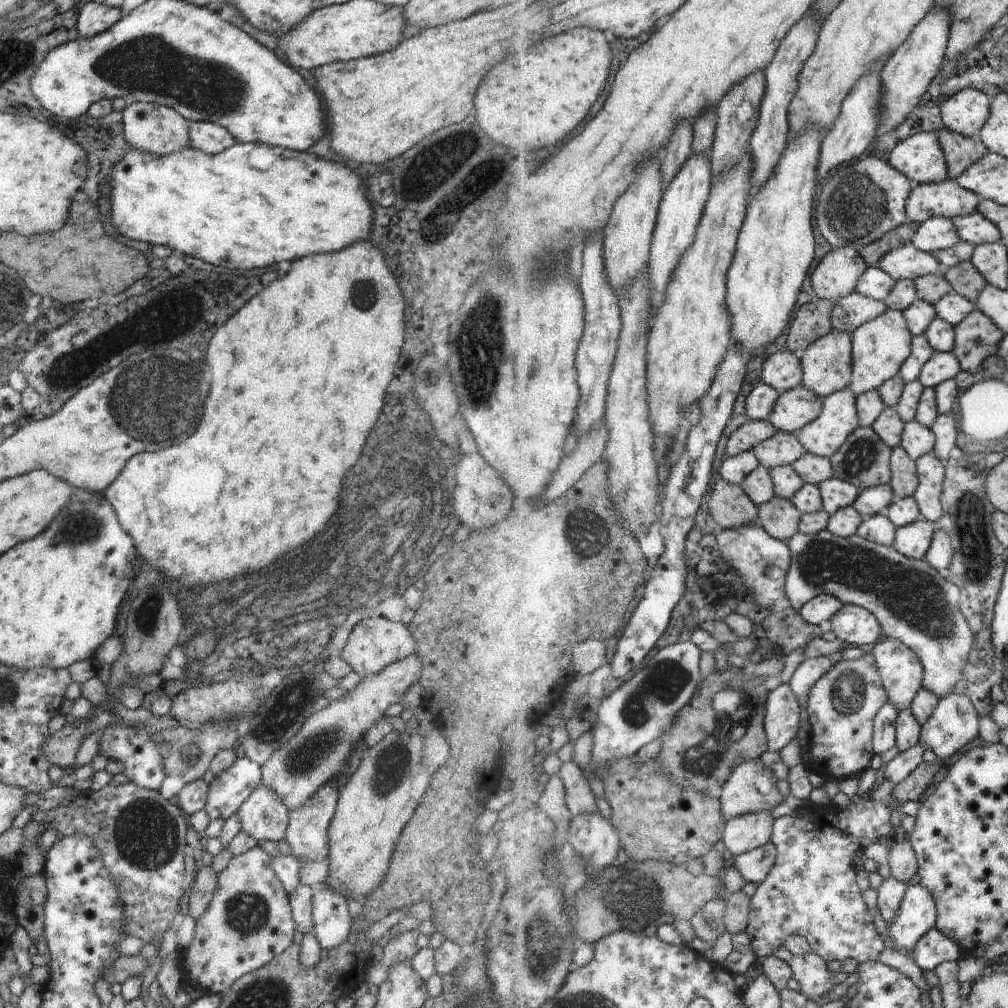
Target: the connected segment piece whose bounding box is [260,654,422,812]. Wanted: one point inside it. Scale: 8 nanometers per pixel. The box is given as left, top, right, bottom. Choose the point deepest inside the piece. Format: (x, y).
(328, 747)

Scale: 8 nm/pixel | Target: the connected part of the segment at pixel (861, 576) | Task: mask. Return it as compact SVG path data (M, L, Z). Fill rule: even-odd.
M828 528L815 535L800 532L786 542L793 550L793 563L787 578L787 594L794 608L801 611L822 594L837 596L845 604L866 607L877 615L886 636L905 642L922 659L926 689L936 693L940 700L958 694L962 679L968 678L966 671L971 667L971 654L977 638L962 610L961 586L952 582L950 577L944 578L926 559L913 559L895 546L875 543L858 534L839 537Z

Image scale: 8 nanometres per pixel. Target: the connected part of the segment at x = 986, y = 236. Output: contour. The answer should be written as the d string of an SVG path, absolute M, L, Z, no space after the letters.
M979 210L968 216L954 217L953 221L961 234L961 240L971 242L975 247L997 243L1004 238L1001 227Z

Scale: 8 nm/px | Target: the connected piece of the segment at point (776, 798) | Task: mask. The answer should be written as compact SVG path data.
M760 760L738 764L733 776L729 778L728 784L719 794L723 806L723 817L727 824L735 818L772 810L784 804L788 796L777 791L779 781L772 771L772 766L764 766L764 764L760 764Z

